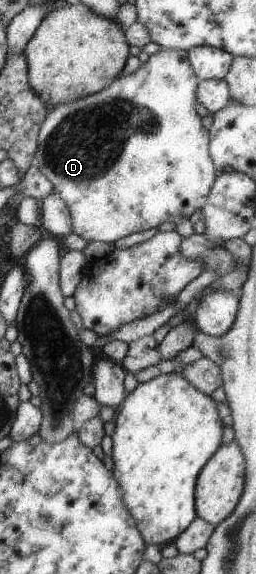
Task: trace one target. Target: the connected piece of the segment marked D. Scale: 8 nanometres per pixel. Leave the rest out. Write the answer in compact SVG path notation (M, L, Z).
M159 48L153 55L150 55L145 63L140 63L137 71L129 73L123 77L115 76L115 79L103 89L69 101L55 105L39 126L37 132L37 145L33 154L32 165L45 175L51 182L52 187L59 193L59 197L65 201L71 217L71 231L86 242L107 242L114 244L117 239L126 237L133 233L138 233L157 227L161 223L171 221L179 223L182 219L187 219L195 210L200 210L209 195L209 188L216 178L213 161L209 157L208 131L201 126L201 117L195 111L197 100L195 99L195 87L197 87L198 77L193 73L191 64L187 59L186 52L181 50Z

